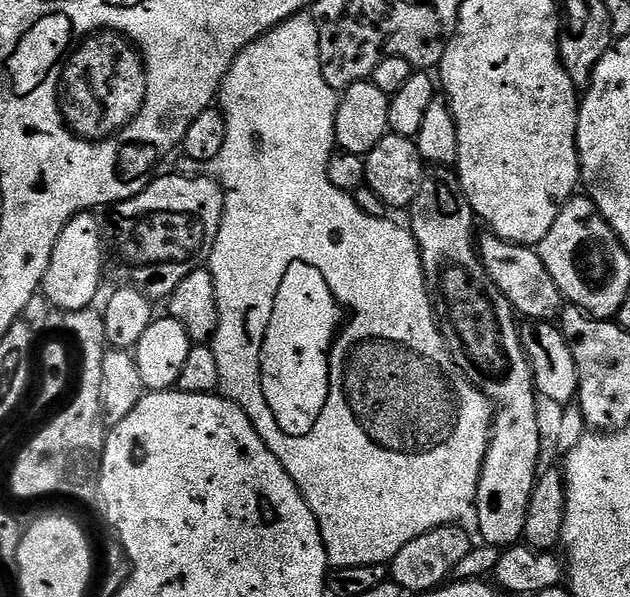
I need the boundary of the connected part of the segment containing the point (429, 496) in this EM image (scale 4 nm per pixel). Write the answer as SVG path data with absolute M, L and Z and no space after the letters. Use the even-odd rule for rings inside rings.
M311 17L290 18L246 45L230 65L224 84L220 86L218 107L228 120L226 145L222 145L222 153L210 164L211 178L226 189L226 210L220 222L220 238L214 245L210 260L220 314L216 337L210 343L218 357L219 390L223 398L237 403L244 410L270 453L274 453L286 473L290 473L294 485L318 521L329 564L336 569L391 564L392 558L404 545L410 545L414 537L455 524L459 520L456 518L460 515L460 507L473 506L480 484L480 470L484 467L488 441L492 437L493 404L483 390L473 385L469 376L460 371L444 343L432 296L424 281L420 246L411 230L392 223L391 218L363 215L357 211L355 202L333 187L326 177L326 165L334 154L334 117L340 101L322 77L315 21ZM291 303L292 315L284 315L284 307ZM224 331L232 331L232 343L224 343Z

